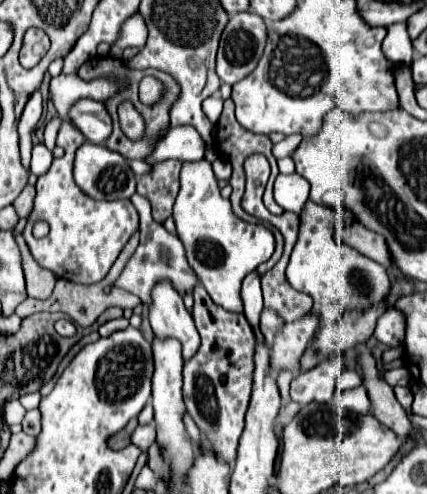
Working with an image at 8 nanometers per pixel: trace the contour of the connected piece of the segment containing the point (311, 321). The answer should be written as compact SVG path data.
M305 313L293 323L285 323L273 337L271 347L271 363L273 363L273 375L281 367L291 369L299 373L299 359L307 347L307 343L313 339L315 329L319 327L321 319L317 313Z

